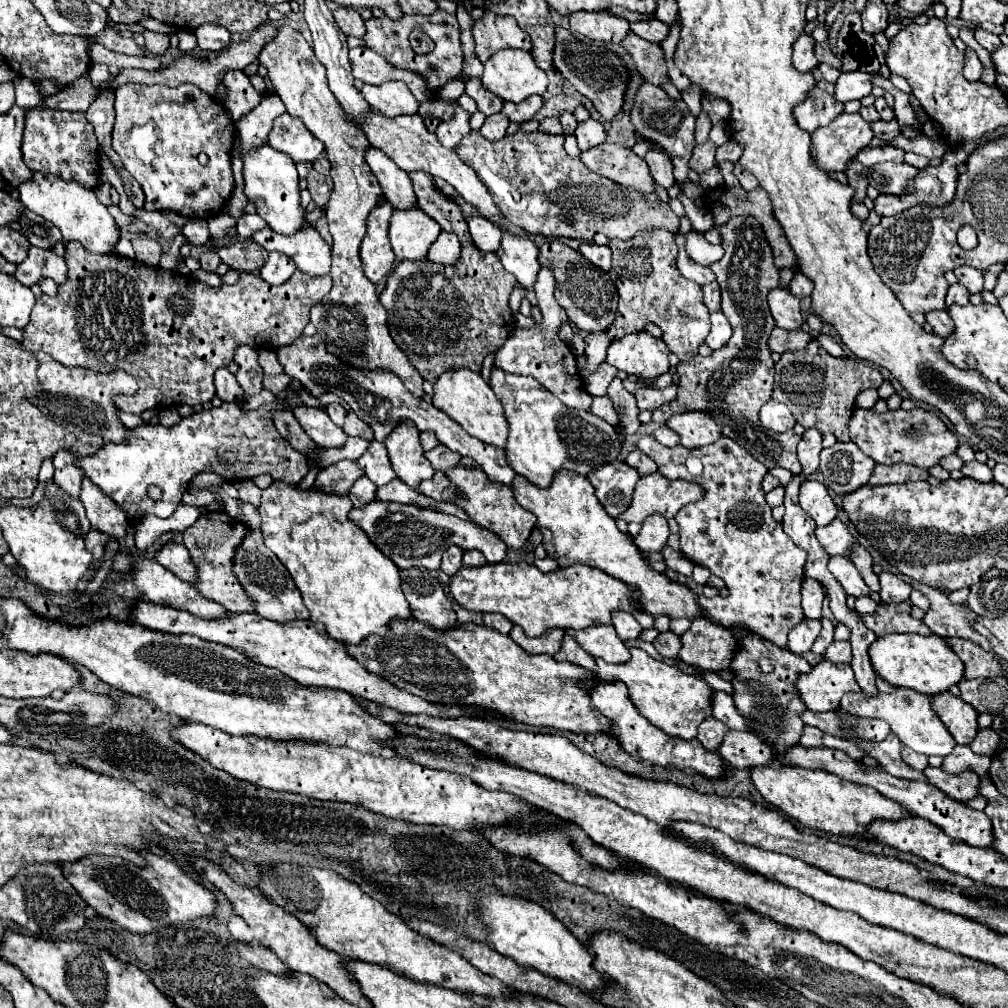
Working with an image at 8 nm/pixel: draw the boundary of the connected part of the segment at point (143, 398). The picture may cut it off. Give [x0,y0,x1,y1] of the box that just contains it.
[24,242,332,414]

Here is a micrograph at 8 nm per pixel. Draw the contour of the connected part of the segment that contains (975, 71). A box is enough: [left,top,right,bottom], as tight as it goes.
[964,46,982,82]

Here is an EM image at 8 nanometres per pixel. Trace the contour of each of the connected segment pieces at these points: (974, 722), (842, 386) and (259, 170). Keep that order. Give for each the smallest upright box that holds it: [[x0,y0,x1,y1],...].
[[932,692,978,744],[772,340,884,442],[242,144,306,234]]

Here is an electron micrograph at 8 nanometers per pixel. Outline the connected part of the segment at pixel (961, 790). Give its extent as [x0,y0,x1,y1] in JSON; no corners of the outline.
[924,766,980,800]

